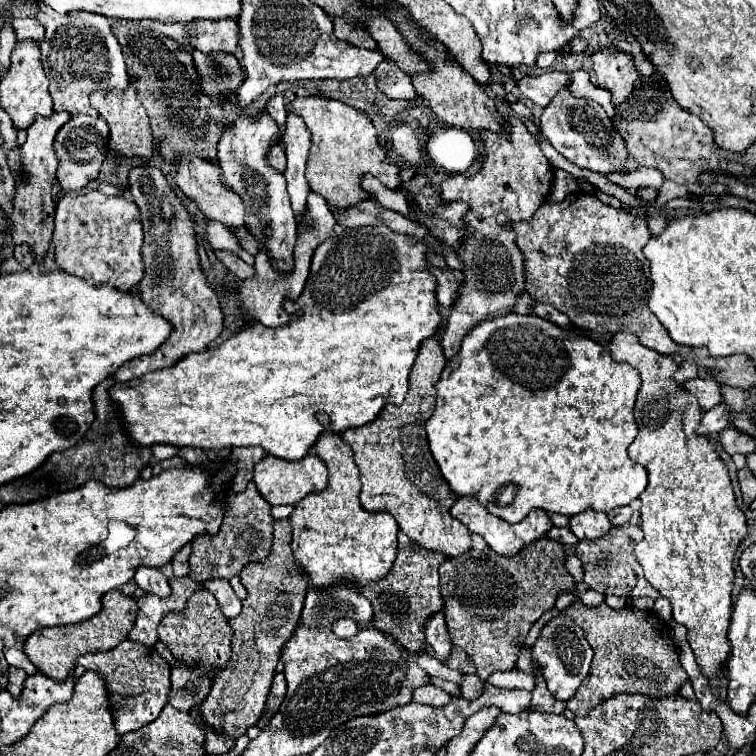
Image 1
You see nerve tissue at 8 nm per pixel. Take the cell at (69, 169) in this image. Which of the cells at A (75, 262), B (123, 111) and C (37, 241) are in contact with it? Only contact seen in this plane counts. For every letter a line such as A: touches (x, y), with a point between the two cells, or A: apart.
A: touches (75, 192)
B: touches (108, 129)
C: touches (55, 149)

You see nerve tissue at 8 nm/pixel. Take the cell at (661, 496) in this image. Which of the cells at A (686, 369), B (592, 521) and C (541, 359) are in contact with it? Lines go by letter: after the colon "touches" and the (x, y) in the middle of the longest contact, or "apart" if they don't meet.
A: touches (674, 378)
B: apart
C: touches (633, 416)

